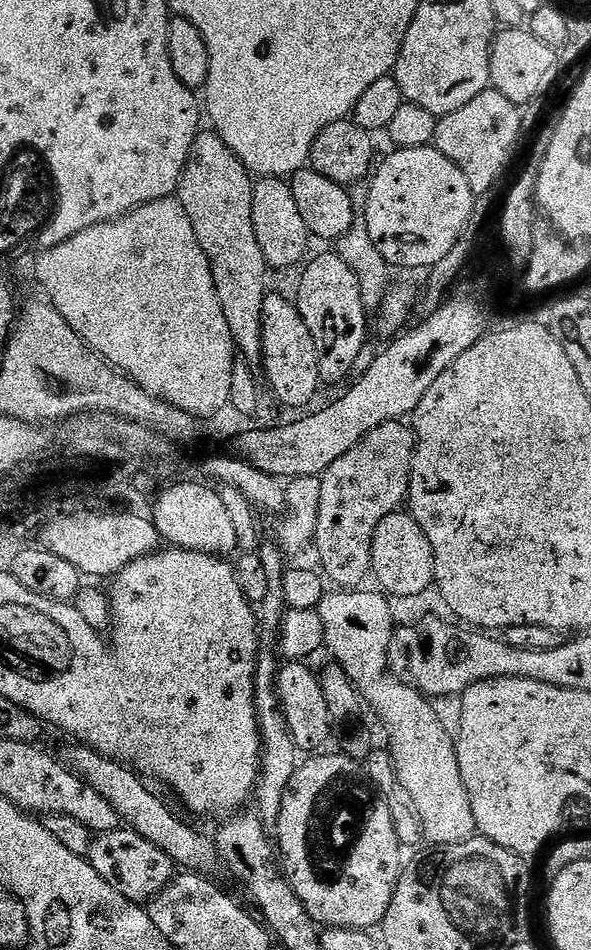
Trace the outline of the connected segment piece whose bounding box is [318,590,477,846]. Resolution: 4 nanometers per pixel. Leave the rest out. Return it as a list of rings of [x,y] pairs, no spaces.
[[[332,590],[322,598],[319,606],[322,626],[324,627],[324,648],[335,663],[341,664],[346,674],[352,679],[352,685],[360,692],[369,709],[380,715],[382,723],[388,727],[388,736],[392,739],[390,751],[396,779],[401,789],[408,791],[410,799],[416,803],[417,813],[422,814],[423,839],[429,844],[460,844],[463,840],[473,839],[477,835],[474,822],[474,810],[470,810],[470,798],[466,794],[466,786],[462,782],[462,774],[456,757],[456,740],[444,729],[438,713],[432,709],[433,701],[425,696],[419,688],[411,683],[399,684],[388,673],[388,651],[392,648],[392,630],[394,623],[390,614],[390,606],[379,591],[365,590]]]

